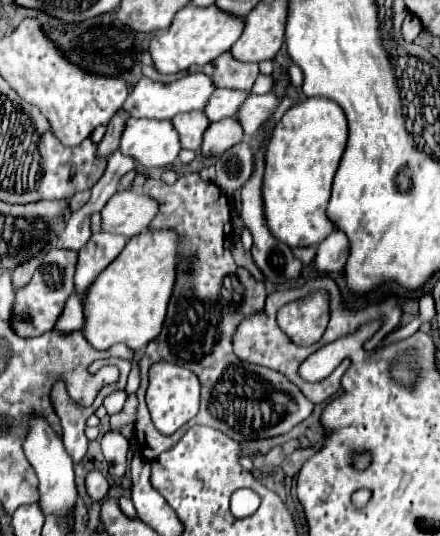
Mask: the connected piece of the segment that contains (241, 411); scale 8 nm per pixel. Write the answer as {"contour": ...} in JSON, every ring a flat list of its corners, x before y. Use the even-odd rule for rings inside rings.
{"contour":[[182,174,176,184,168,186,162,180,148,178,144,184,144,194,154,198,158,202,158,214,148,226,148,230,174,230,178,234,178,264,176,264,176,282,174,290,168,302,168,314,162,326,162,332,148,344,148,348,142,354,140,360,140,372,142,372,142,382,138,388,138,412,136,412,136,440,142,450,142,456,146,460,156,460,158,454,164,450,170,450,180,436,192,428,192,426,212,426,226,436,234,438,236,442,240,440,258,440,258,438,272,438,286,434,292,430,296,424,306,420,312,414,312,402,296,388,288,378,282,378,284,374,276,374,274,370,254,366,250,362,244,362,236,358,232,350,232,330,240,324,240,320,256,310,262,310,264,300,266,300,266,286,264,282,254,280,254,276,246,270,236,266,232,254,230,254,230,240,232,240,232,216,230,216,230,206,226,194,212,182,204,182,198,174],[150,362,180,362,182,366,188,366,192,370,200,384,202,384,202,406,200,412,186,424,186,428,180,428,172,436,164,436,156,430,152,424,150,412,144,402,144,394,148,388,148,370]]}

